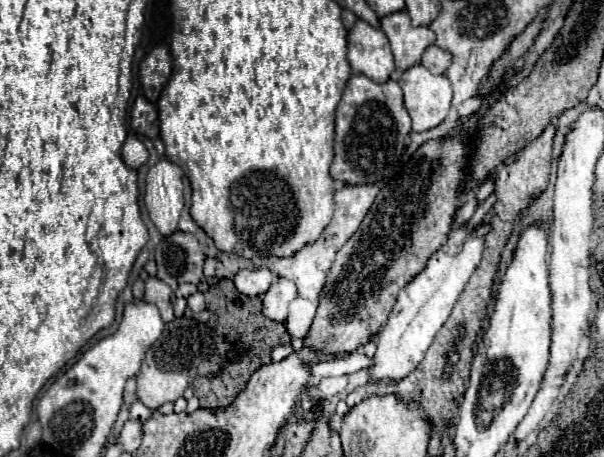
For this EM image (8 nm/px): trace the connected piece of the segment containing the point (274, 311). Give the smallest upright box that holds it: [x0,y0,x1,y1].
[263,278,297,322]

